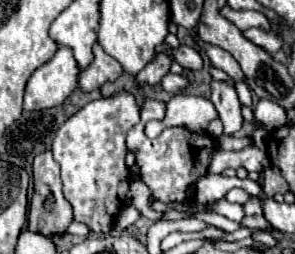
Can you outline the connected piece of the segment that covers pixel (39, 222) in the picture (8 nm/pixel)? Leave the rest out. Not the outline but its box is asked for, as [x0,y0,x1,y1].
[28,151,74,237]

